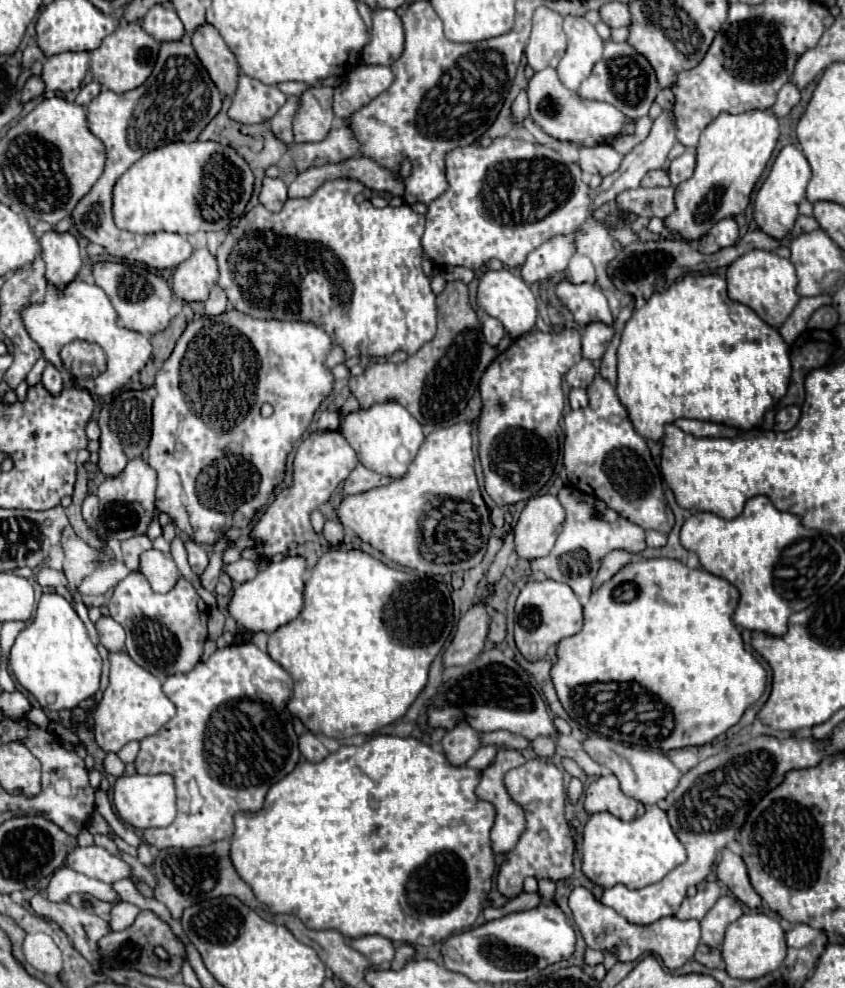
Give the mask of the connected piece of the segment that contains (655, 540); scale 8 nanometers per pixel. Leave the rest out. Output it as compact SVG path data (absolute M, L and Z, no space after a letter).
M645 530L645 536L647 536L647 546L649 548L661 548L667 542L667 536L661 534L661 532L655 532L655 530Z

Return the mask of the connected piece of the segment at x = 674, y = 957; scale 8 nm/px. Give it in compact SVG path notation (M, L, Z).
M575 888L569 894L569 908L573 912L573 920L579 926L587 946L595 948L595 950L603 950L603 952L615 952L621 962L631 962L631 960L637 960L639 956L655 954L663 960L663 964L669 970L677 970L687 960L693 958L693 954L699 946L699 940L701 940L697 920L679 920L675 916L665 916L665 918L655 920L649 926L631 924L621 914L617 914L613 908L603 906L593 896L593 892L587 888Z

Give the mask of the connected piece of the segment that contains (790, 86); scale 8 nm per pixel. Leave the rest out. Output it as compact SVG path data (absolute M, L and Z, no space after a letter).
M787 82L781 90L779 90L779 94L777 94L777 102L773 104L773 114L777 114L777 116L787 116L789 114L789 110L797 104L801 100L801 90L793 84L793 82Z

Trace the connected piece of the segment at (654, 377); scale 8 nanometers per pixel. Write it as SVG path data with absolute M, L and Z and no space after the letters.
M689 274L689 276L683 276L681 280L677 280L669 290L665 290L661 294L653 294L653 298L649 298L645 302L645 306L635 310L635 314L627 320L627 324L621 332L621 344L617 348L617 388L615 390L617 390L617 396L621 400L621 404L627 408L627 414L629 414L629 420L631 420L635 432L643 438L649 438L649 440L661 440L665 424L671 424L679 418L709 420L709 422L733 426L733 428L739 428L739 430L751 430L751 428L759 426L763 422L763 414L767 410L771 410L785 396L789 376L791 376L789 346L779 336L779 332L775 328L771 328L769 324L765 324L749 306L731 300L727 296L725 278L721 278L717 274L707 274L707 276Z

